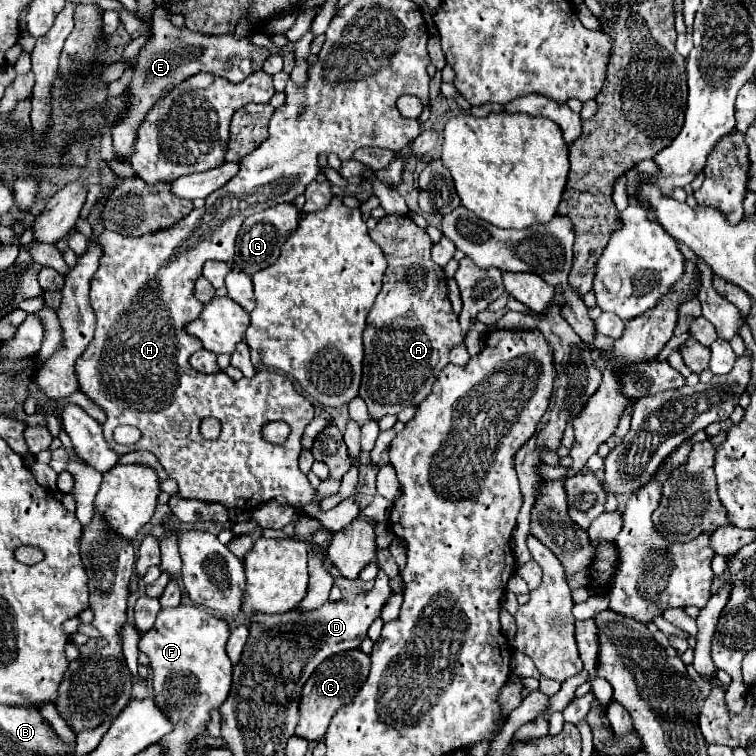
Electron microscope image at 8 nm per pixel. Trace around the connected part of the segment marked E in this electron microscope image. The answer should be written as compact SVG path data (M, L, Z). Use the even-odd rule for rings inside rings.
M155 7L153 11L151 35L153 39L149 39L149 43L141 47L133 63L133 77L127 85L129 105L125 109L125 115L121 115L121 119L117 119L117 123L111 127L111 139L113 149L117 151L117 161L131 159L133 143L137 139L137 127L143 123L147 111L155 105L155 101L159 101L177 83L199 71L209 71L213 75L239 83L247 75L261 71L265 59L269 57L269 51L253 45L249 37L237 39L233 35L201 35L189 31L187 27L175 27L171 23L169 11L165 11L163 7Z

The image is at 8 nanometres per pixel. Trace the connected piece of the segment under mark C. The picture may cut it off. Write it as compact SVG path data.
M343 651L337 653L329 659L325 659L315 671L313 675L307 679L303 691L301 691L301 703L299 703L299 723L295 729L295 735L307 739L307 741L317 741L325 735L331 717L343 707L347 705L357 691L361 689L361 685L365 683L367 675L369 675L369 667L371 667L371 659L369 655L365 655L363 651Z

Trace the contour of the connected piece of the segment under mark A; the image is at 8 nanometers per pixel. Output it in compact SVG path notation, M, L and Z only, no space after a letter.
M385 215L371 231L371 239L387 257L387 271L363 331L365 359L359 397L365 399L369 417L379 421L403 407L417 407L431 393L431 387L449 363L449 351L463 343L459 319L447 297L443 269L431 259L431 239L409 215Z

